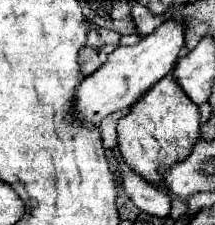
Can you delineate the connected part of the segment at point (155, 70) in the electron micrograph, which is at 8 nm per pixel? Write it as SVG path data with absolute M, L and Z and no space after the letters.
M171 17L163 25L159 25L159 29L155 29L151 35L141 37L139 43L129 47L117 47L117 51L109 55L107 63L77 87L77 117L91 123L101 123L109 113L131 107L139 99L139 95L147 93L155 83L159 83L175 67L179 49L185 45L183 25L183 17Z

